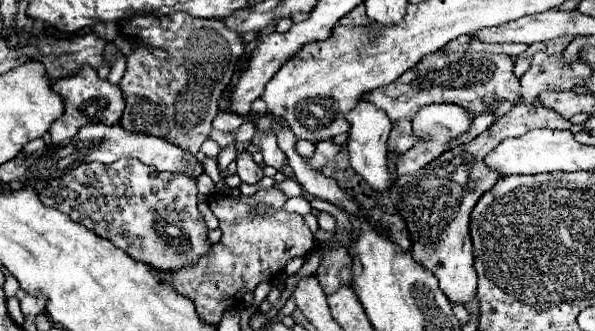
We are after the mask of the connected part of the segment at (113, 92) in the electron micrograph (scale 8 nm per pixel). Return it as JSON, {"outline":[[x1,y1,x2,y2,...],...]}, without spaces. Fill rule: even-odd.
{"outline":[[83,66,75,76,55,80,53,82,53,92,63,96,63,106,65,106,63,116,57,118,49,128,53,144,59,144,61,140,73,138,77,134,77,130,85,124,93,124,93,122,117,124,121,114,123,114,123,108,125,108,125,98,121,96,121,88,109,84,107,80,99,80,97,72,89,66]]}

